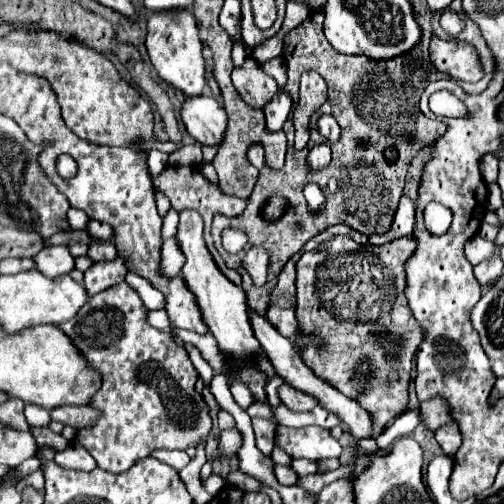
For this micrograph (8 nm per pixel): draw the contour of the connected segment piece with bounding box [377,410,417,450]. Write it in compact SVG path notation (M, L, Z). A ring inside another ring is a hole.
M409 410L405 414L401 414L393 424L389 424L385 428L385 432L377 438L377 446L379 450L387 450L389 444L399 438L399 436L405 436L405 434L411 434L413 430L417 428L417 412L415 410Z

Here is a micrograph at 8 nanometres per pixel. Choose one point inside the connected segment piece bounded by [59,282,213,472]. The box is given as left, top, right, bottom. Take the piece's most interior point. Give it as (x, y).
(147, 401)

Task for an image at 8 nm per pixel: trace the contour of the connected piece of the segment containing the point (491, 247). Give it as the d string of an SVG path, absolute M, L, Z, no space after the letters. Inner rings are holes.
M473 236L473 238L465 244L465 256L467 256L467 260L469 260L473 266L481 264L481 262L487 260L487 258L493 258L495 252L499 252L499 250L501 250L501 248L499 248L497 244L487 242L487 240L479 238L479 236Z

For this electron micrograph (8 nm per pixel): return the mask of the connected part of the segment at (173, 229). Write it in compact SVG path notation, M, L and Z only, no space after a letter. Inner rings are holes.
M171 208L171 210L165 214L165 218L163 218L163 226L161 226L163 241L175 236L177 232L177 222L179 222L179 214Z

